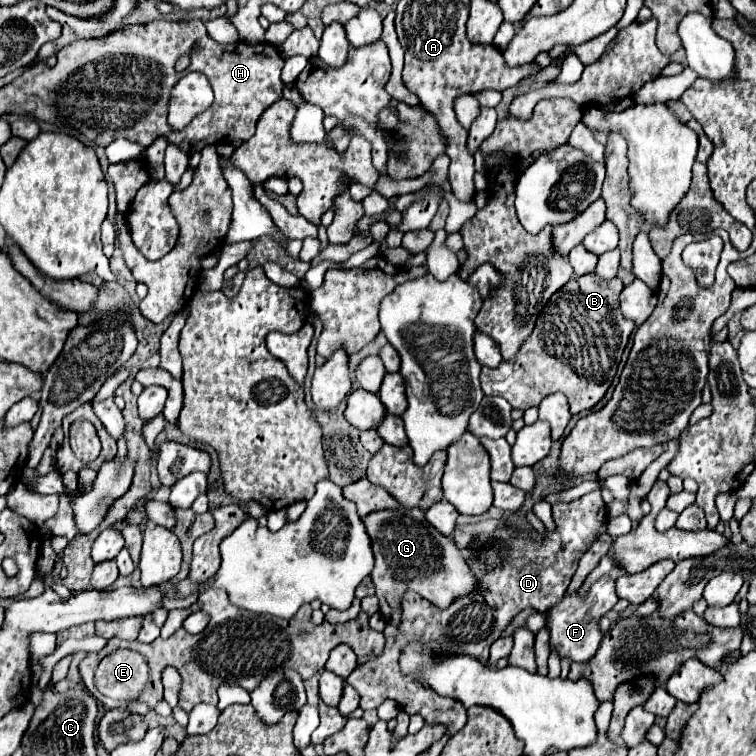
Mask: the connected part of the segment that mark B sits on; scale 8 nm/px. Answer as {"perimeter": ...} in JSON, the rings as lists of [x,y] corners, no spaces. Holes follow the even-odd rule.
{"perimeter":[[[597,274],[573,276],[563,290],[551,296],[519,354],[513,360],[503,360],[495,370],[481,370],[481,388],[485,396],[501,396],[513,408],[527,410],[539,406],[545,396],[563,392],[569,400],[571,414],[591,410],[609,390],[627,346],[629,332],[635,328],[635,324],[623,318],[619,310],[621,290],[623,282],[619,278],[603,280]],[[591,334],[595,334],[595,340]],[[547,350],[557,350],[557,356],[573,356],[573,368],[561,358],[551,356]]]}

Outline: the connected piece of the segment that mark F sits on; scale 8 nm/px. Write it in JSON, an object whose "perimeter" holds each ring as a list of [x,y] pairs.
{"perimeter":[[[601,576],[599,580],[595,580],[583,598],[579,596],[579,590],[575,590],[573,594],[565,594],[547,612],[545,626],[549,628],[549,646],[553,636],[553,650],[557,650],[559,658],[567,658],[571,662],[589,662],[599,648],[599,618],[603,618],[617,600],[619,598],[615,594],[615,580],[611,576]]]}

